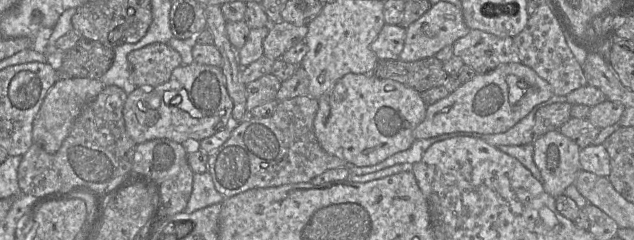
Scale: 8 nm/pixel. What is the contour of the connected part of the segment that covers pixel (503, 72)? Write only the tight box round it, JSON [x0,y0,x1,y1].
[414,63,554,139]

